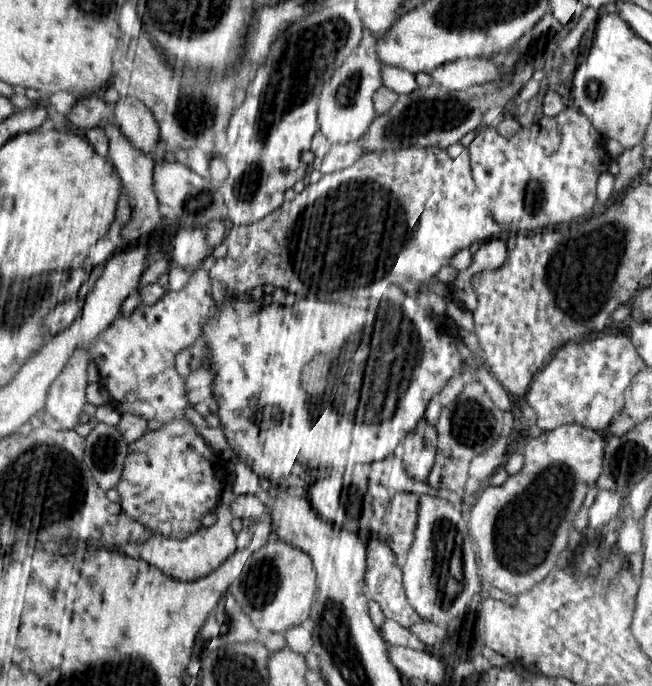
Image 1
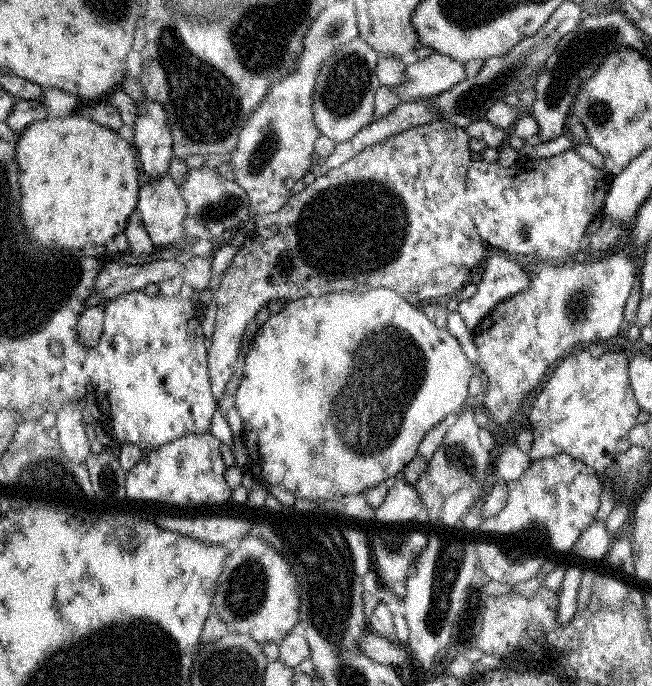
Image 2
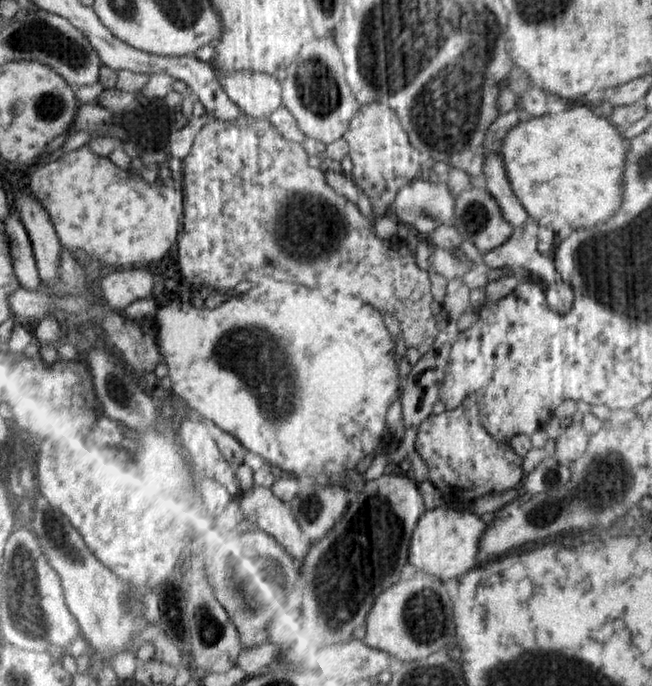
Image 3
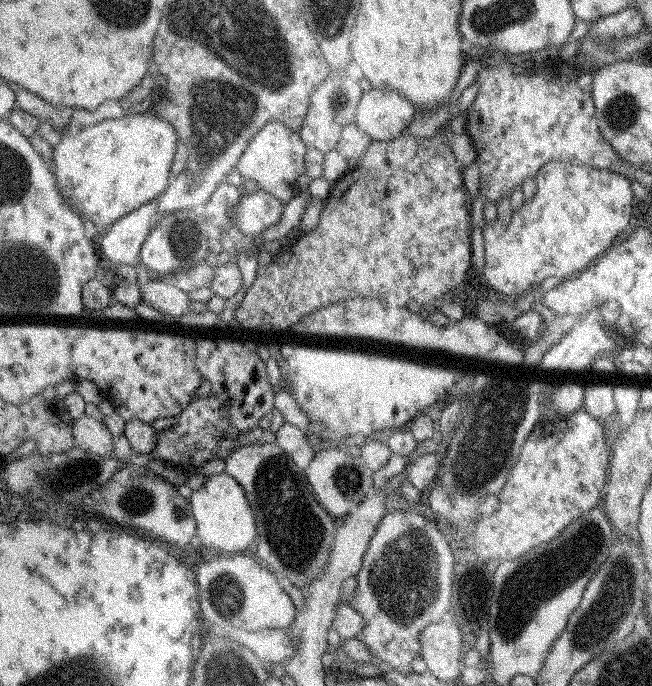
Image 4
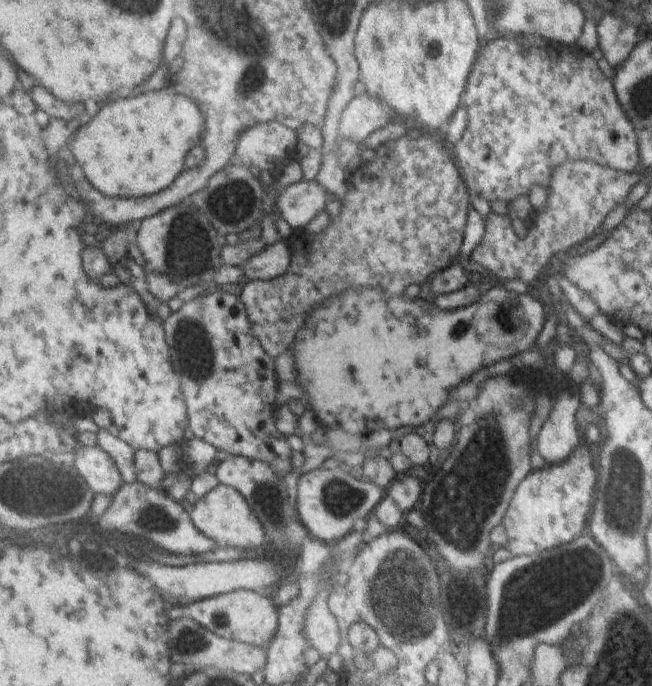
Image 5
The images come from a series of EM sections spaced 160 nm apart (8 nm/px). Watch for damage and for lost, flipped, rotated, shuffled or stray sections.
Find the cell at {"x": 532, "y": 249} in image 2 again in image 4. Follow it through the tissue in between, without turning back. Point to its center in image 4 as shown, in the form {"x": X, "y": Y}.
{"x": 575, "y": 214}

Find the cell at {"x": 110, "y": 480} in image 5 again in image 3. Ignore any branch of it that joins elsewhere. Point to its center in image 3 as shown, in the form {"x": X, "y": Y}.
{"x": 570, "y": 446}

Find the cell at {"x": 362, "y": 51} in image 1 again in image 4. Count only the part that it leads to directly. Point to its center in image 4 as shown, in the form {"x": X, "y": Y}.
{"x": 335, "y": 102}

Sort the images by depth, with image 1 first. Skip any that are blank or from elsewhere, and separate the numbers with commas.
1, 2, 3, 4, 5

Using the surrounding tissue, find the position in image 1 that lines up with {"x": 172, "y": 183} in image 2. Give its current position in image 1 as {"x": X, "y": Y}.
{"x": 165, "y": 189}

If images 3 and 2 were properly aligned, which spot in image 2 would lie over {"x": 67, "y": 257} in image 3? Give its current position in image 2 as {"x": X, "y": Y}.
{"x": 589, "y": 256}

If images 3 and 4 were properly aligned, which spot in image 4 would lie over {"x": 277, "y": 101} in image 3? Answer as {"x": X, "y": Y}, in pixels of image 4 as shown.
{"x": 379, "y": 104}

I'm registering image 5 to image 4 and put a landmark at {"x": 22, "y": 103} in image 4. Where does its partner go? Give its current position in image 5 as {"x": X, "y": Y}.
{"x": 23, "y": 89}

